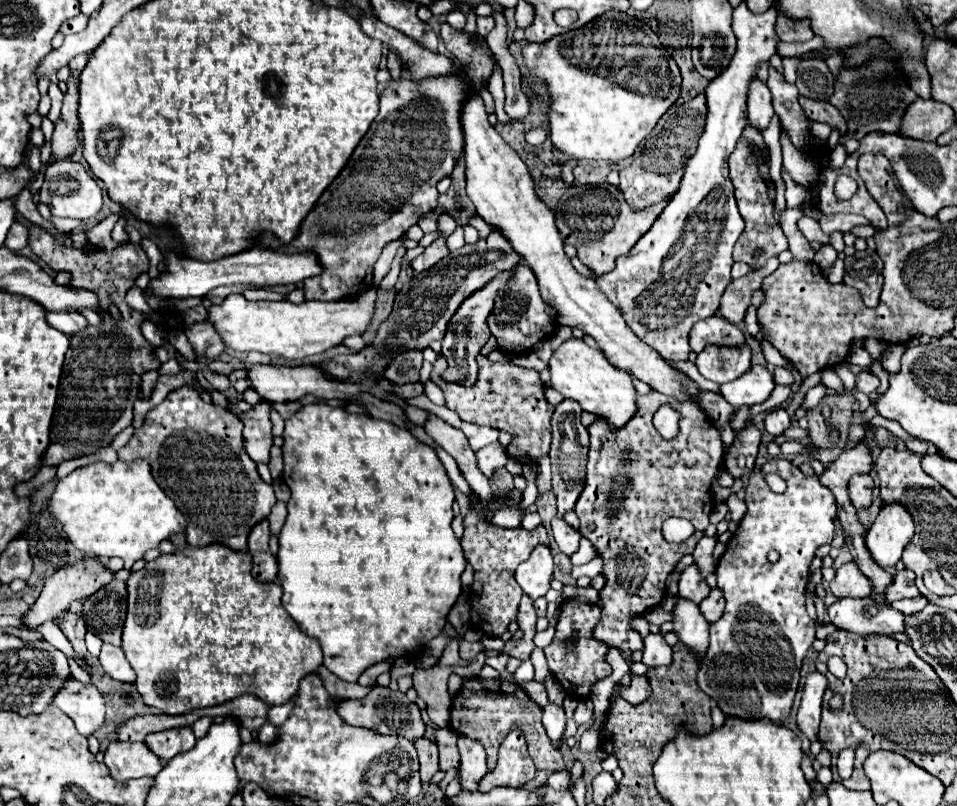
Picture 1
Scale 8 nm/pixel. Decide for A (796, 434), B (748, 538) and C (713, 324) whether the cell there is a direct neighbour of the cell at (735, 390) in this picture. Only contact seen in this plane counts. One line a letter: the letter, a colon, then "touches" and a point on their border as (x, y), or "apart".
A: apart
B: apart
C: apart

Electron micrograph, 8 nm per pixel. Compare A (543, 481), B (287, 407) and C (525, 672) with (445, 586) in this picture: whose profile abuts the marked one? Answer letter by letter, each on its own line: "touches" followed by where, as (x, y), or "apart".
A: apart
B: touches (294, 414)
C: apart

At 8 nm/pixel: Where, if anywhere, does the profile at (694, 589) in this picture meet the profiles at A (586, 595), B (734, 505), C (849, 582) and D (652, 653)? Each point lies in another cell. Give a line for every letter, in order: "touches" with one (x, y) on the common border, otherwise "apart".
A: apart
B: apart
C: apart
D: apart

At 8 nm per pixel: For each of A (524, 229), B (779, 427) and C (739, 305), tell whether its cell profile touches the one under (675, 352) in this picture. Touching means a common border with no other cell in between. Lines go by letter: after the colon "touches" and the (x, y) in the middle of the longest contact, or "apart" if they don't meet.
A: touches (621, 314)
B: apart
C: touches (721, 296)

